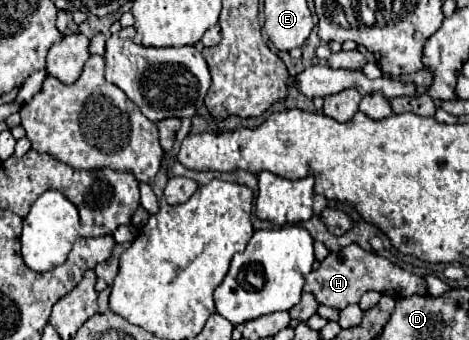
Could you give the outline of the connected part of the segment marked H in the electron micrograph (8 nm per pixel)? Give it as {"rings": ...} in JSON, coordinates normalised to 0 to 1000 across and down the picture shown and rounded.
{"rings":[[[744,718],[727,729],[723,741],[706,741],[676,794],[659,806],[650,824],[650,859],[667,859],[680,894],[731,912],[748,888],[765,888],[770,871],[787,853],[825,865],[842,882],[864,876],[872,865],[906,865],[910,841],[898,812],[885,812],[842,776],[834,776],[825,759],[804,753],[800,741],[783,741],[761,718]]]}

